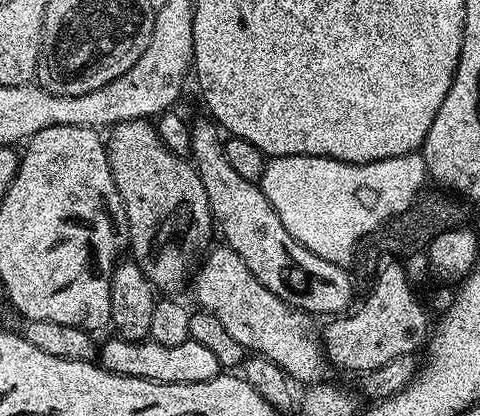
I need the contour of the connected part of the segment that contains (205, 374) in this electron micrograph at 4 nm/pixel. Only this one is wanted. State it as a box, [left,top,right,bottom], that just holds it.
[99,338,223,384]

